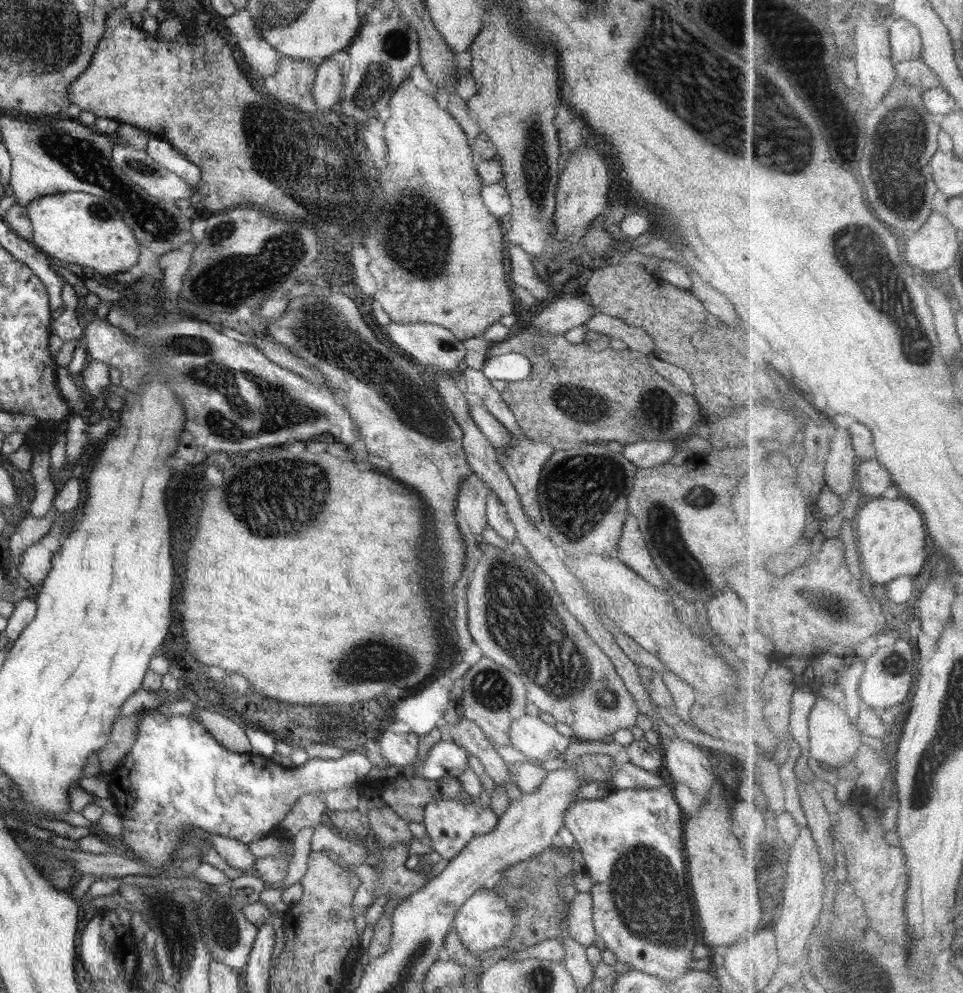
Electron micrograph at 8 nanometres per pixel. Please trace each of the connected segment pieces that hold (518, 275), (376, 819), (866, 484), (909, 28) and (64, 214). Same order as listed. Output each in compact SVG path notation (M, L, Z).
M512 244L508 246L509 278L518 286L523 286L534 295L536 300L545 301L550 294L550 287L541 279L538 279L532 265L532 256L521 246Z
M374 807L368 811L369 823L378 837L378 844L391 846L399 842L413 842L413 835L408 829L408 823L396 814L390 807Z
M878 458L862 462L864 464L859 466L860 492L871 496L884 496L888 492L888 488L895 485L890 469Z
M894 17L892 26L892 45L894 59L901 62L923 58L925 44L921 29L903 17Z
M86 192L54 193L39 196L26 207L33 228L33 245L58 264L79 264L115 276L138 262L141 244L118 209L105 198Z

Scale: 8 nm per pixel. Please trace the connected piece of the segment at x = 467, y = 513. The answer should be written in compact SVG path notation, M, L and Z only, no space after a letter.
M470 473L465 478L458 485L456 510L468 528L480 539L482 530L488 525L486 502L489 489L484 482L478 480L475 473Z

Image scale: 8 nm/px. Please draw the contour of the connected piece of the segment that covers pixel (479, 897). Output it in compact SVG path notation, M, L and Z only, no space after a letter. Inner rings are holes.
M481 888L458 909L454 928L464 946L477 956L484 950L507 946L507 942L512 938L513 928L517 925L516 914L513 905L498 896L497 892Z

